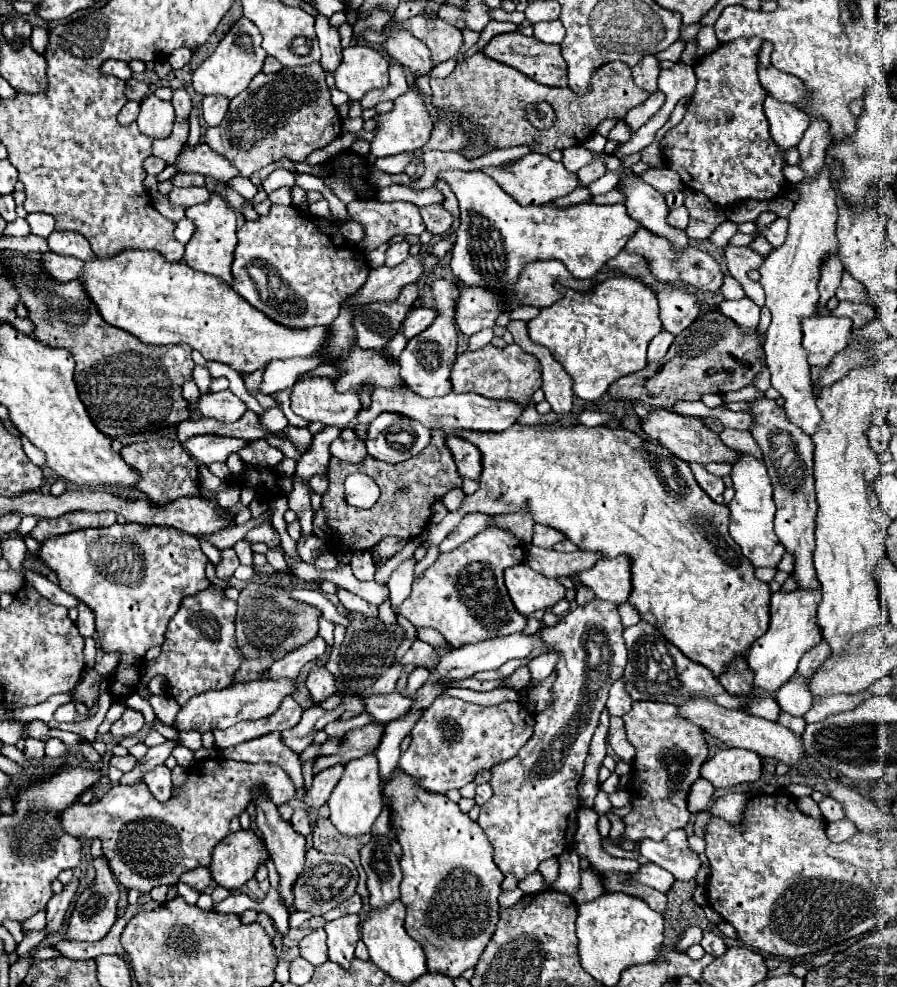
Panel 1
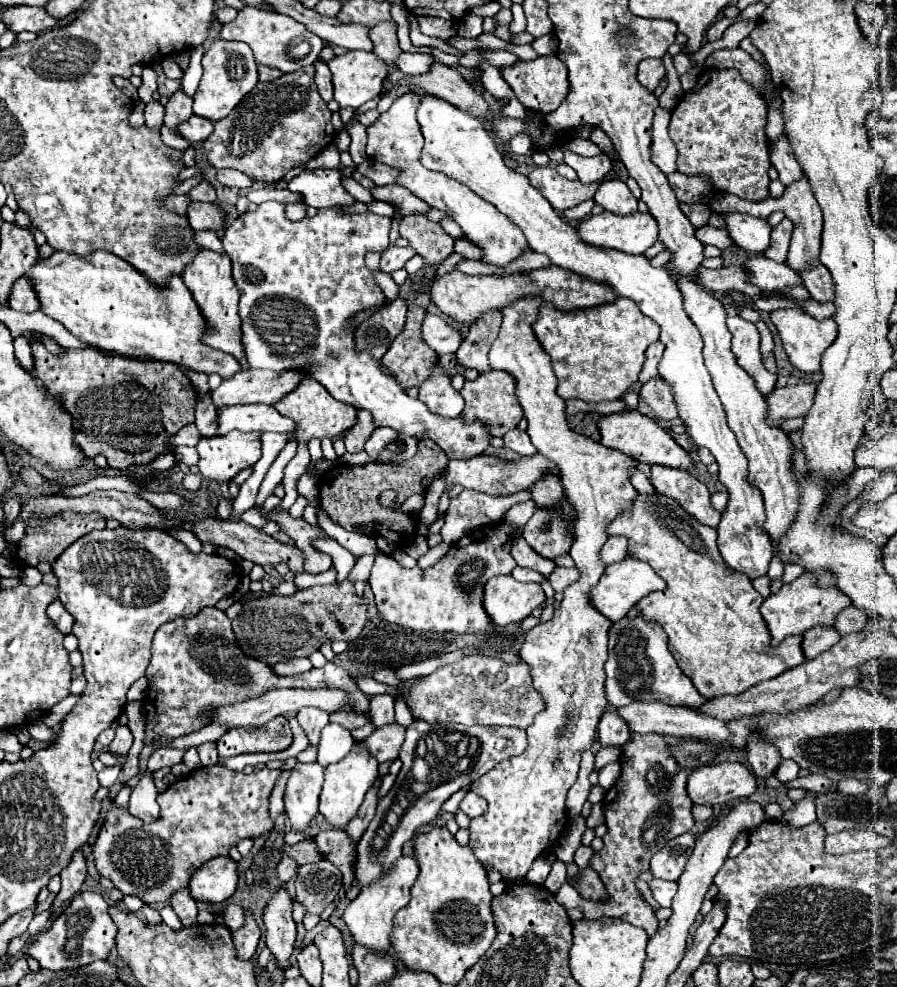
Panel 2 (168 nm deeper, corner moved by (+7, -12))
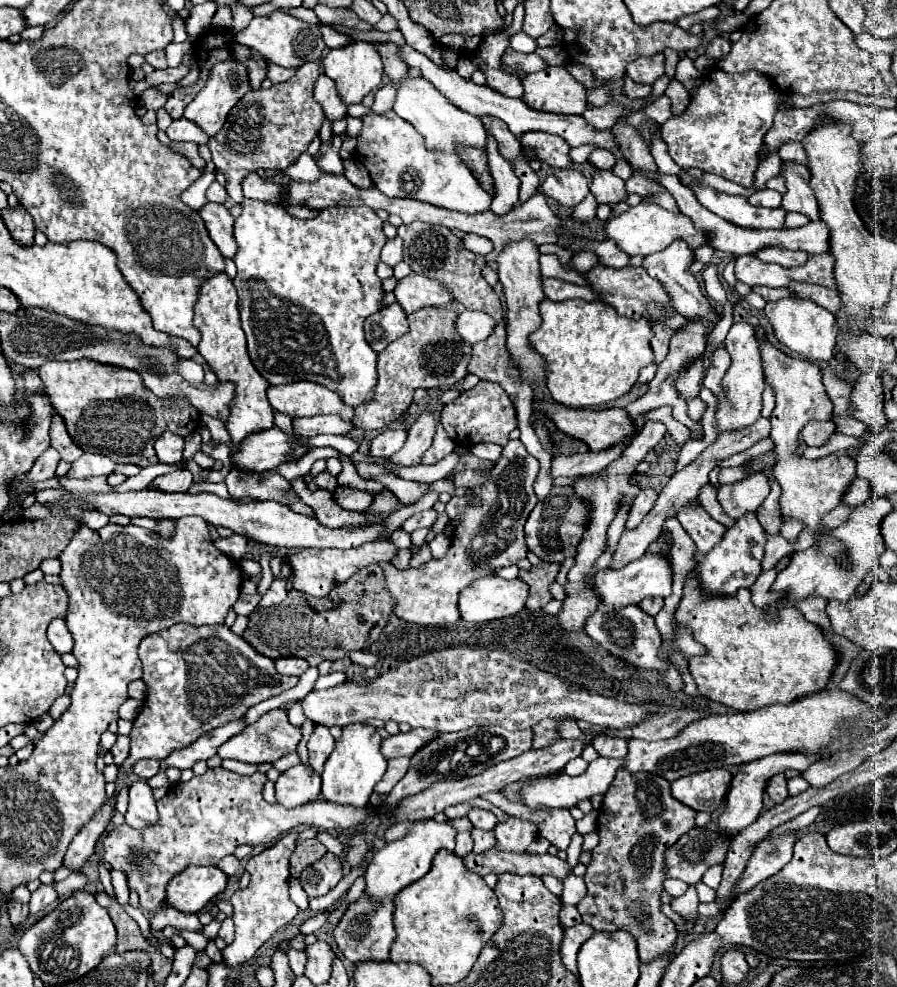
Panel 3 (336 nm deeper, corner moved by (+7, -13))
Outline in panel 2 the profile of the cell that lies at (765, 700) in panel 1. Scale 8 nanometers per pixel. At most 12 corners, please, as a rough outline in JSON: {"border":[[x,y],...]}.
{"border":[[749,739],[751,769],[759,779],[775,775],[781,757],[773,745]]}

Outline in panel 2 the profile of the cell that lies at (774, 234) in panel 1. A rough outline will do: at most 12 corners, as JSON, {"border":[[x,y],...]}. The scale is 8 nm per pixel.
{"border":[[725,213],[729,235],[741,249],[763,253],[771,245],[767,219]]}

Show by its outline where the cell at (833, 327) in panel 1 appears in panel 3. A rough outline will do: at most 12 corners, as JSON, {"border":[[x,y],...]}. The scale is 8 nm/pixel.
{"border":[[791,296],[765,306],[777,340],[809,362],[833,358],[835,316]]}

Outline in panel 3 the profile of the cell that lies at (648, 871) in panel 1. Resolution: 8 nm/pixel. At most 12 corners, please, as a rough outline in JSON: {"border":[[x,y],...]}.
{"border":[[671,880],[663,882],[665,890],[671,896],[685,894],[689,886],[681,880]]}

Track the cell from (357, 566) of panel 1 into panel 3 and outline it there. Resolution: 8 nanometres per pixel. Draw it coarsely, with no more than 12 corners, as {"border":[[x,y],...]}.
{"border":[[352,651],[348,658],[365,668],[377,663],[377,655],[365,651]]}

